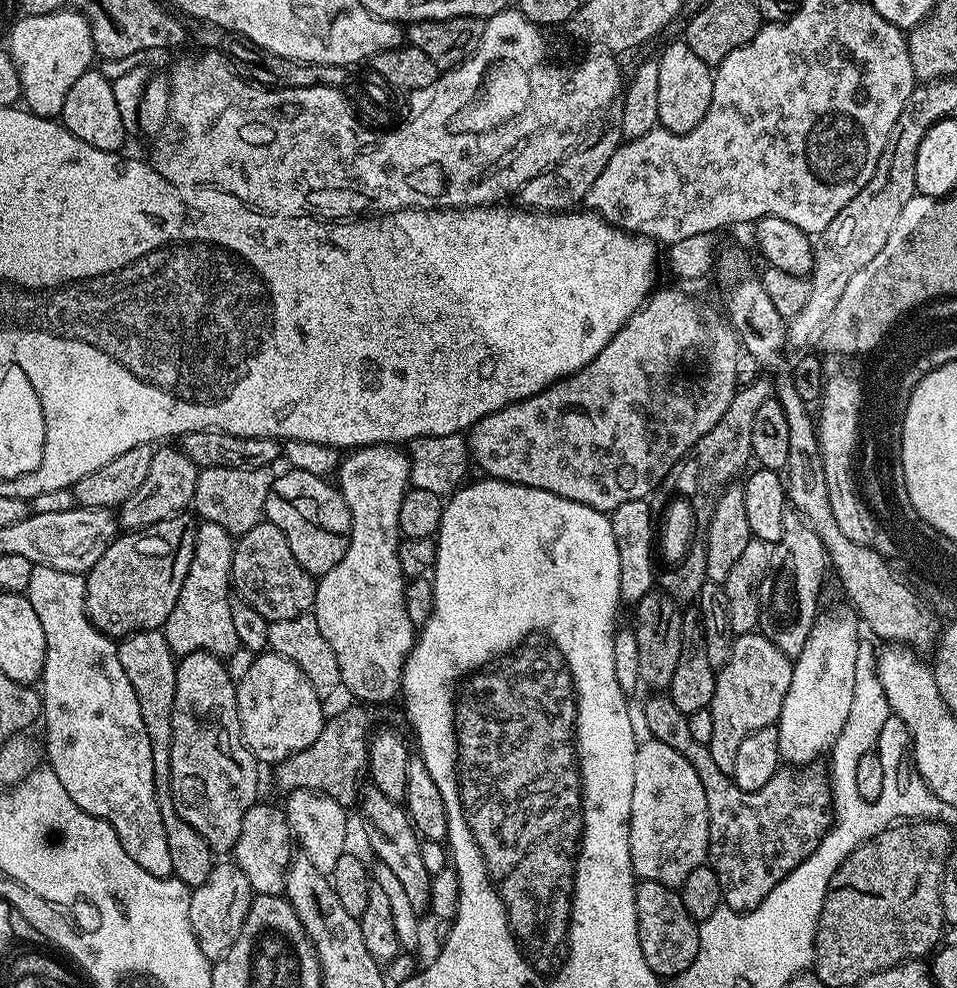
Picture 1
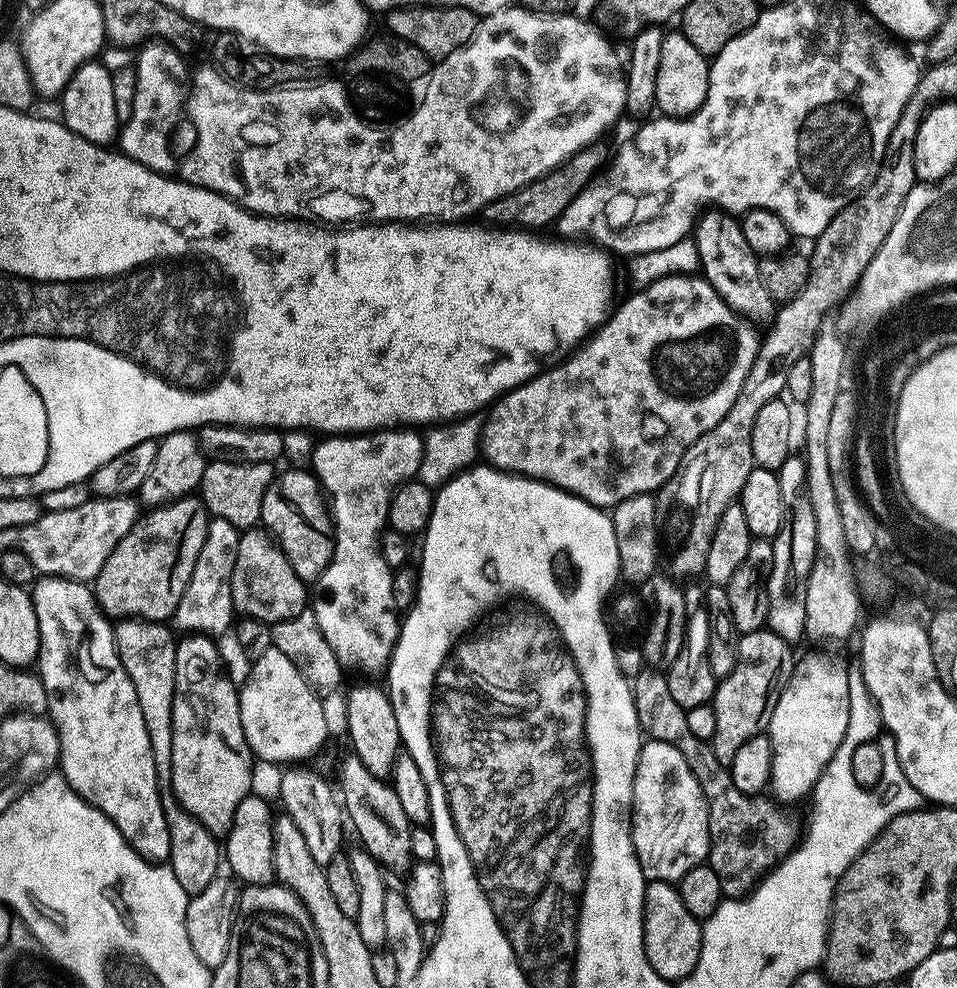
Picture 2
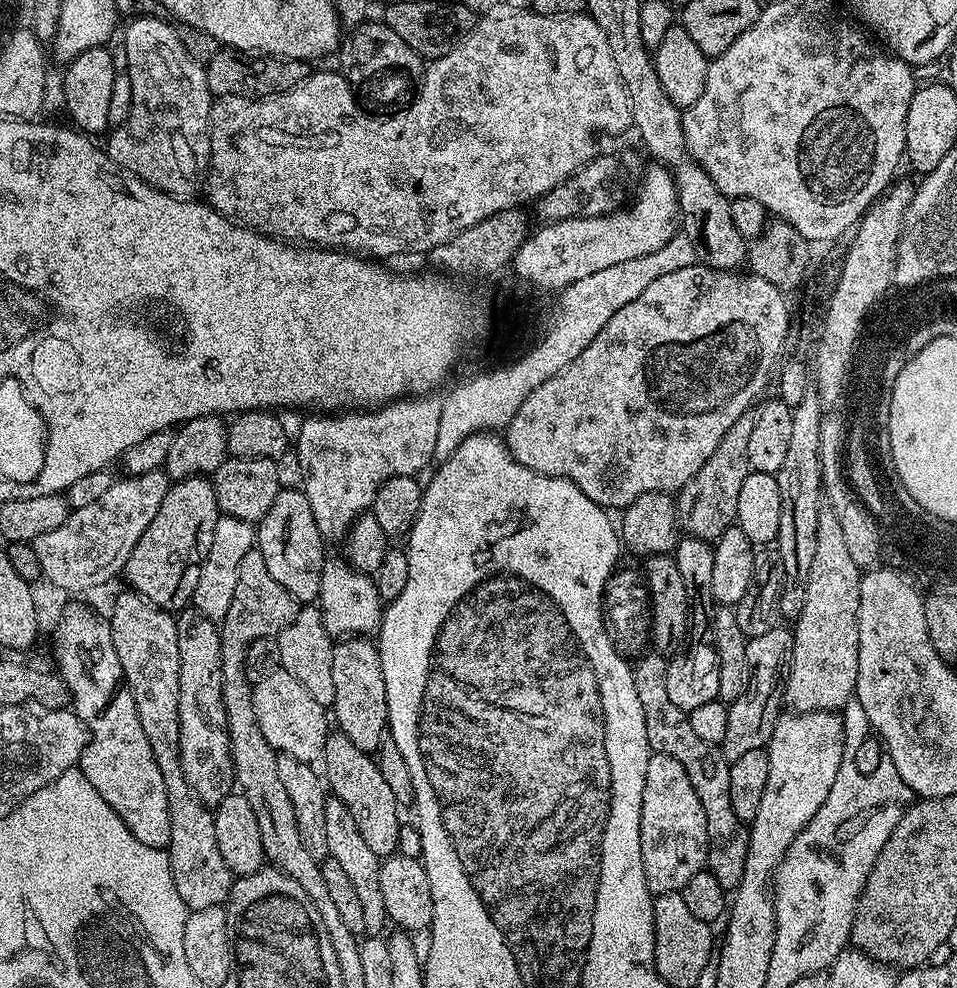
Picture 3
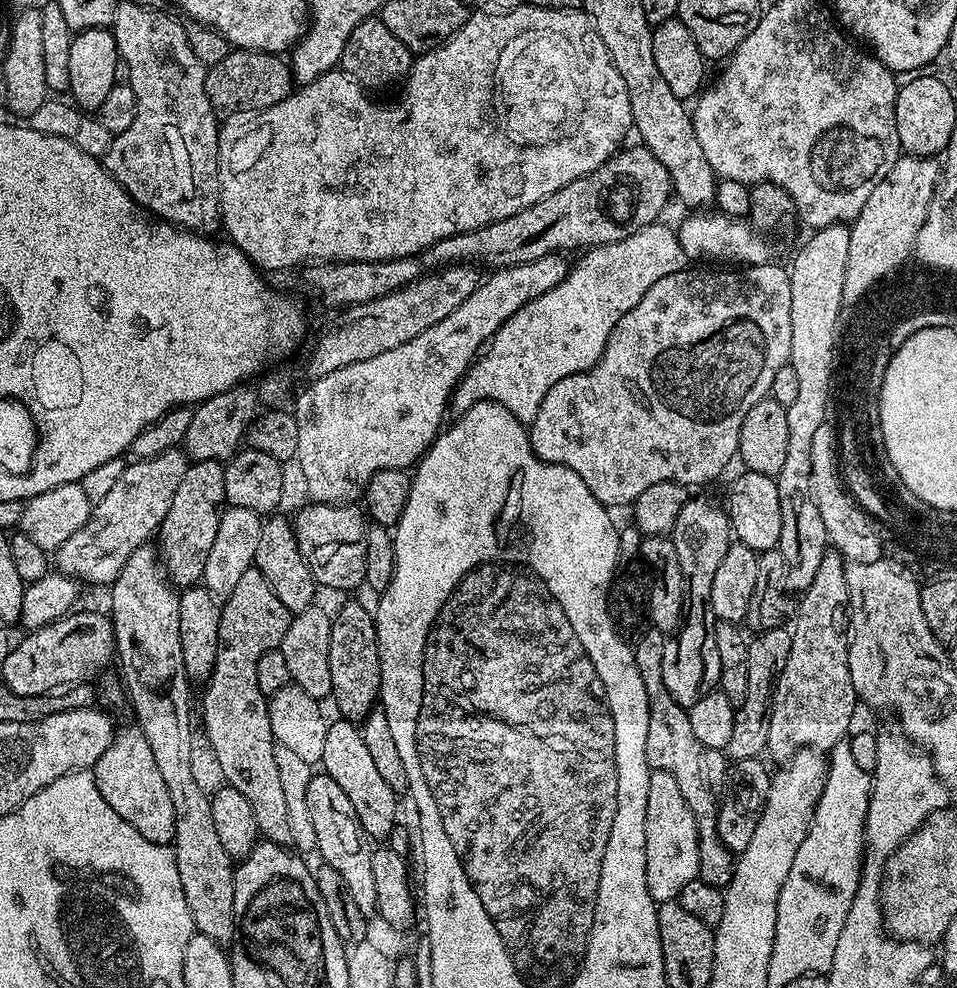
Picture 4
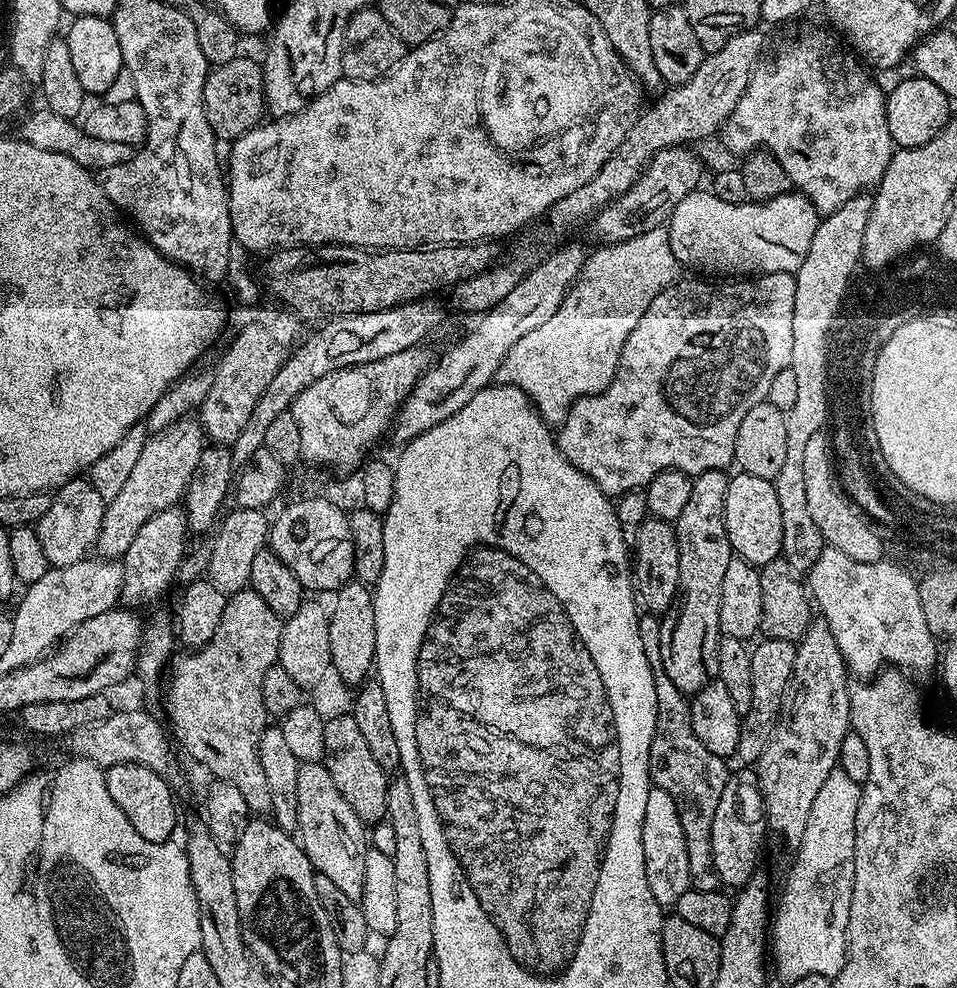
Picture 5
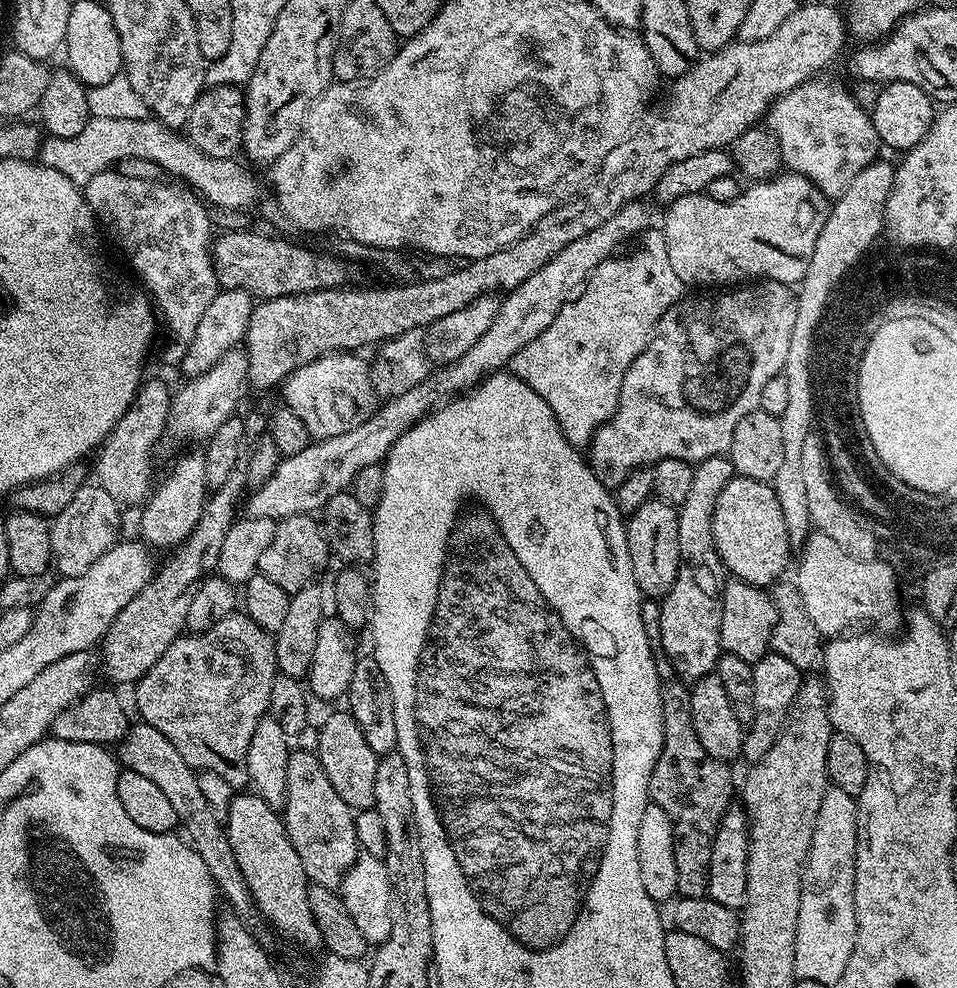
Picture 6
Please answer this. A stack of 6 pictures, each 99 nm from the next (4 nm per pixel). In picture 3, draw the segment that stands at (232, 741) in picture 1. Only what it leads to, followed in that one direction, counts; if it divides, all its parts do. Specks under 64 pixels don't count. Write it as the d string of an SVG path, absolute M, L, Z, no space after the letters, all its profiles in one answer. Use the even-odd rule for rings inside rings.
M189 606L176 616L176 625L178 626L178 722L180 723L180 753L182 754L182 770L186 774L186 782L190 782L190 786L194 790L194 794L198 794L198 798L202 798L202 802L209 806L215 806L222 802L222 798L226 798L234 790L236 783L236 775L234 774L234 766L232 765L232 751L230 750L230 742L228 741L228 723L226 722L226 710L222 702L222 642L220 641L220 629L217 621L206 618L195 608Z

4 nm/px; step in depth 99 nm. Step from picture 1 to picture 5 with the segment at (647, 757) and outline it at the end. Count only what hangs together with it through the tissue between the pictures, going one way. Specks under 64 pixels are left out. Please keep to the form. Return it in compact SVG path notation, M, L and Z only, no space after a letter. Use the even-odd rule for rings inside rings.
M649 787L646 814L642 818L642 854L646 862L646 882L650 882L650 894L654 894L654 902L658 902L661 909L668 910L692 888L692 875L688 839L684 833L686 824L680 821L682 808L677 797L667 787L664 788Z

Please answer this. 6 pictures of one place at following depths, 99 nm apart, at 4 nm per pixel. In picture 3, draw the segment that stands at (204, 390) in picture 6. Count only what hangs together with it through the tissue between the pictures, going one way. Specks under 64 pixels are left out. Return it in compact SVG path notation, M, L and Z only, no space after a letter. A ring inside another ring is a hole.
M163 470L123 479L112 483L110 490L106 490L98 502L71 509L62 526L46 534L38 534L38 538L30 541L34 554L38 554L38 562L42 562L42 577L50 579L54 586L62 587L69 594L83 594L90 586L115 581L123 573L125 562L130 558L134 546L138 546L138 538L142 538L146 526L154 522L154 514L158 514L158 506L162 506L162 498L166 498L170 487L168 473Z

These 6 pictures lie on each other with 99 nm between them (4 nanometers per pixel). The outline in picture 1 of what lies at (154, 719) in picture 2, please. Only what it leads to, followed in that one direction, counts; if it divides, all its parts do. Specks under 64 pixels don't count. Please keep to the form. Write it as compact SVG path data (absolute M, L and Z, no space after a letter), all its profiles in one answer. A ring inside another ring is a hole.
M142 630L123 637L118 644L118 662L138 694L138 710L142 710L142 722L146 722L146 734L150 734L150 750L154 758L154 786L158 798L158 810L166 826L166 843L170 849L172 876L181 880L191 890L202 886L210 878L214 863L212 847L178 814L172 797L172 775L170 774L170 746L172 745L172 715L174 714L174 686L176 685L177 657L172 655L163 631Z

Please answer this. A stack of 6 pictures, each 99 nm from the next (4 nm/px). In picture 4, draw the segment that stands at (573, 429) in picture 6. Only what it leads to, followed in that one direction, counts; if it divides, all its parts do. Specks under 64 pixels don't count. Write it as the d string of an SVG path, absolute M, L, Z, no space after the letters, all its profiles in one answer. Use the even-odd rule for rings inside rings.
M647 224L625 240L593 247L581 256L584 257L554 290L546 290L546 294L522 306L491 337L486 351L464 373L451 394L453 413L470 410L470 406L483 400L493 400L506 406L525 426L531 425L550 386L570 378L570 374L595 368L614 326L642 302L642 294L658 278L676 272L668 268L668 252L658 252L654 224Z

